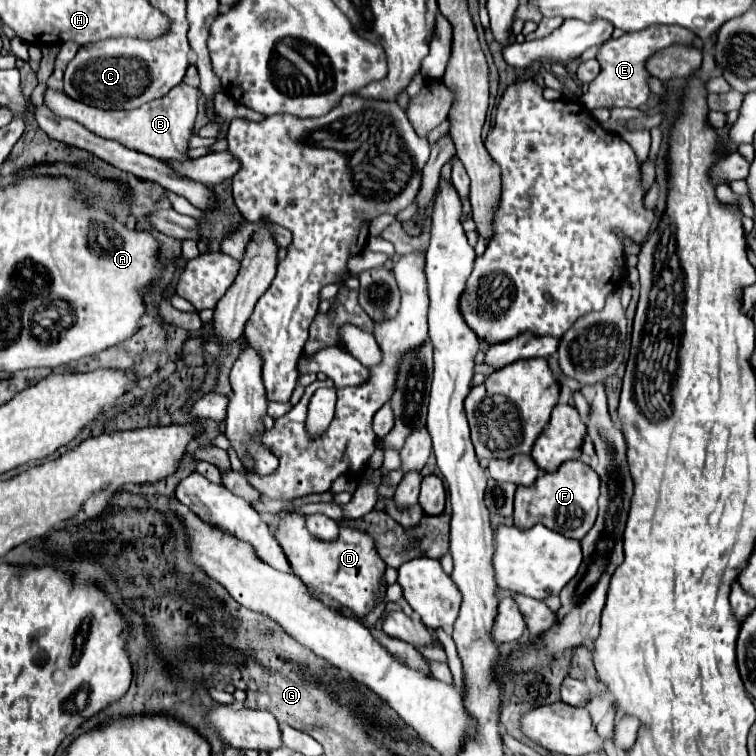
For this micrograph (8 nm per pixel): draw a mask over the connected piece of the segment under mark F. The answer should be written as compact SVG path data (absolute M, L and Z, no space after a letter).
M578 459L564 461L556 471L542 473L534 485L518 485L514 499L514 523L518 529L528 529L534 523L542 523L564 537L580 541L596 521L598 495L600 477L596 475L596 471Z

